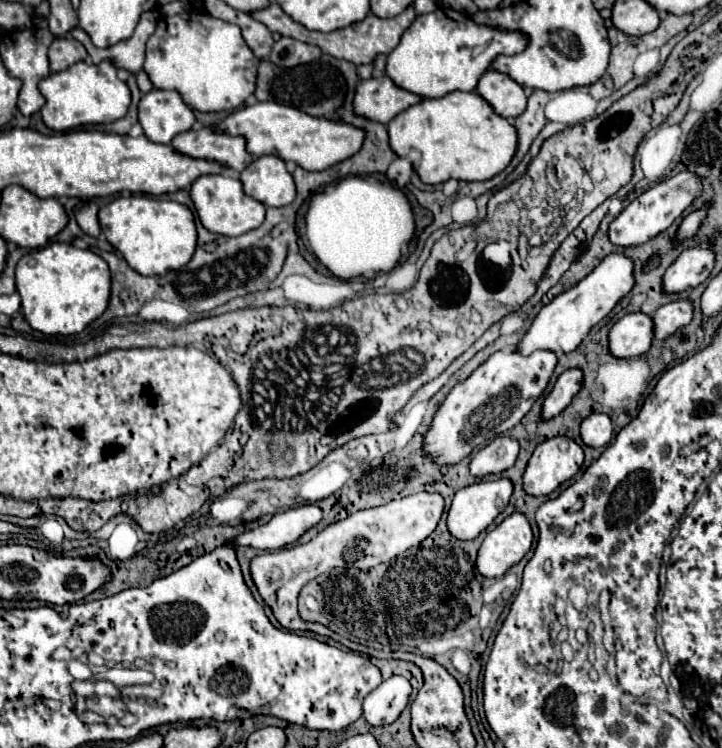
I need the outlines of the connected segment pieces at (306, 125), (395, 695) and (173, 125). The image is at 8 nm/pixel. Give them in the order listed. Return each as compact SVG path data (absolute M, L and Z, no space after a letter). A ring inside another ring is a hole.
M275 101L255 103L231 113L217 125L227 135L243 135L247 139L247 151L251 155L275 155L283 161L295 161L307 171L325 171L343 159L359 153L363 147L365 131L339 119L313 117L295 107L285 107Z
M389 677L363 701L363 717L369 725L389 725L407 707L411 683L405 677Z
M153 89L147 95L143 95L139 101L139 123L145 131L145 135L153 143L171 143L175 135L189 131L195 125L195 115L193 115L193 109L187 107L187 103L183 103L183 99L177 91Z

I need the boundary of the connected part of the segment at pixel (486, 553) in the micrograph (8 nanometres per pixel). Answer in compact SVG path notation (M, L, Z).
M523 513L509 515L493 531L487 533L477 557L477 571L483 577L503 577L531 549L533 529Z

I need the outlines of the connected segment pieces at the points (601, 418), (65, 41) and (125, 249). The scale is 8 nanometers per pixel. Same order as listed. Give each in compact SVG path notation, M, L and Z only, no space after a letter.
M591 413L581 423L581 439L589 447L603 447L611 441L613 423L605 413Z
M73 37L55 39L49 47L49 67L51 67L51 71L63 71L63 69L71 67L73 63L85 61L85 59L87 59L85 47Z
M149 195L119 197L99 209L101 231L109 243L121 251L125 261L141 275L165 275L167 271L179 271L191 261L197 247L195 217L187 205L153 199Z

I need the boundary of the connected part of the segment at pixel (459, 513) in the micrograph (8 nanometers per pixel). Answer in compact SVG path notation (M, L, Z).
M499 477L499 479L493 479L493 481L477 481L469 487L459 489L453 497L449 517L447 517L447 527L449 527L451 535L461 539L461 541L475 539L509 505L511 495L513 495L513 481L507 479L507 477Z

